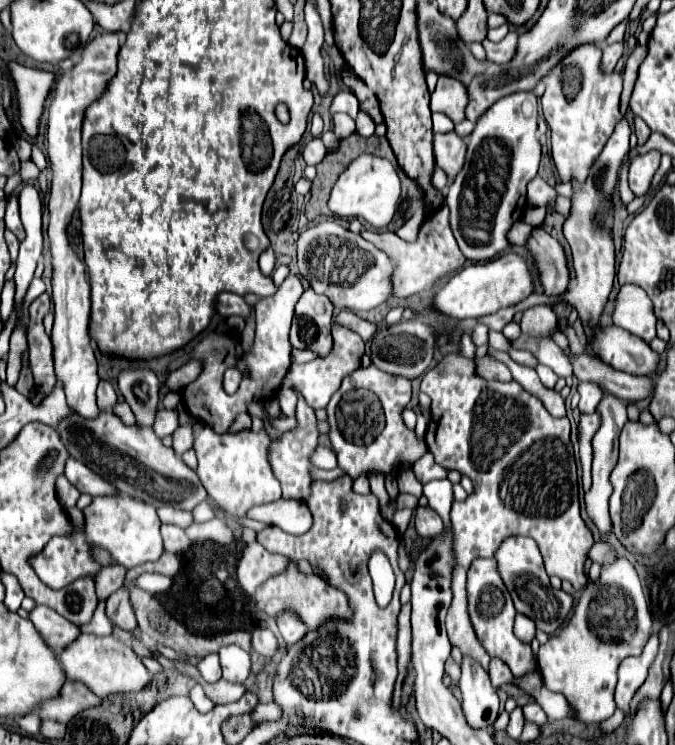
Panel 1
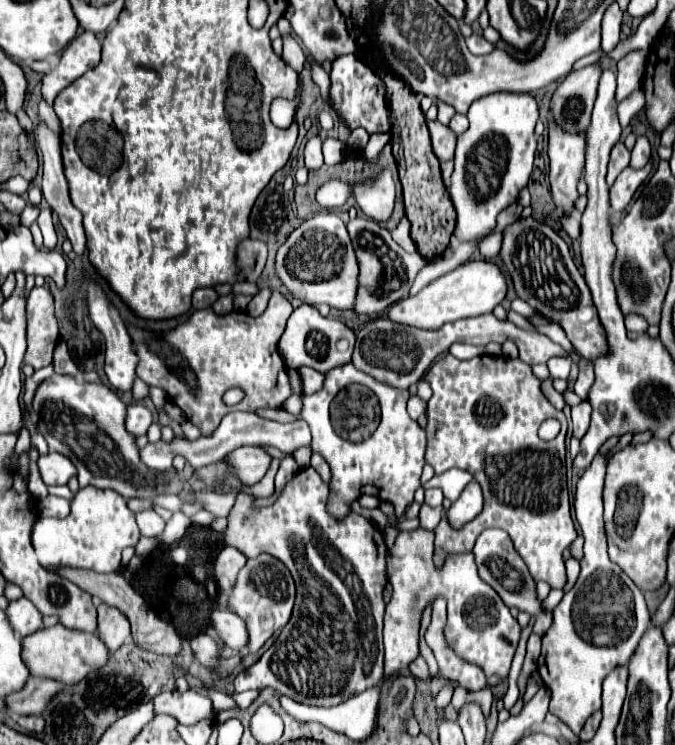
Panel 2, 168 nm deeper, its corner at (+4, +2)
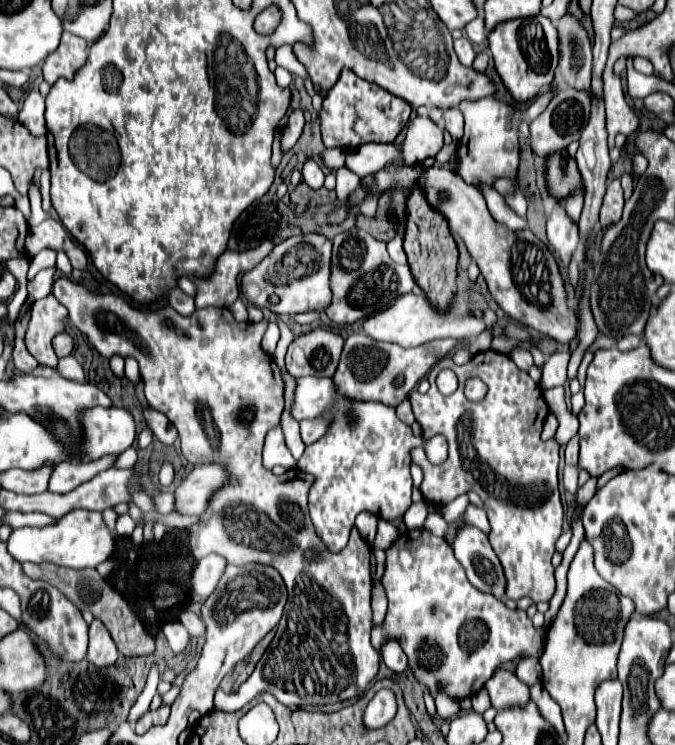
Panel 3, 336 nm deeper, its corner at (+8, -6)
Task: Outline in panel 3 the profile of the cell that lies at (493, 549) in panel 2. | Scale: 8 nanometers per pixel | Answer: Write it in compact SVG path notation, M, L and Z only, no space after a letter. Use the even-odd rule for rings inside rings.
M461 524L457 528L457 534L451 546L453 546L455 558L465 568L469 582L481 592L493 594L495 598L503 600L505 576L503 576L501 562L495 556L487 536L471 524Z

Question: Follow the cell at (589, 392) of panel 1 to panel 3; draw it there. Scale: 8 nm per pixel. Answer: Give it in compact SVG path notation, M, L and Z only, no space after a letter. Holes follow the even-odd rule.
M575 436L565 448L565 464L577 464L577 452L579 452L579 438Z

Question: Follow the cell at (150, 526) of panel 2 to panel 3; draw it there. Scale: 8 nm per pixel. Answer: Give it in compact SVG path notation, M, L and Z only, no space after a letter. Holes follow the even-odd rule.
M121 514L121 516L117 518L117 526L115 526L115 530L117 530L119 536L131 536L133 528L135 528L135 520L129 518L127 514Z

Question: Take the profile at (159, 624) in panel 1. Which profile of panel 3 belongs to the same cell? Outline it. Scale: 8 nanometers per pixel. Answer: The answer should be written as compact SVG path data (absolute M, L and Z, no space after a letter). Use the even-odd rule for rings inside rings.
M23 562L21 564L23 572L33 578L33 580L43 580L49 582L51 586L57 586L57 590L61 590L81 612L89 610L97 620L101 620L105 624L105 628L109 630L111 638L115 640L119 652L123 656L145 656L151 654L155 650L155 642L153 638L145 632L145 626L141 624L141 620L137 618L137 614L129 608L129 604L123 600L123 596L119 592L115 592L99 574L97 570L73 570L73 568L61 568L49 562L43 564L31 564L31 562Z

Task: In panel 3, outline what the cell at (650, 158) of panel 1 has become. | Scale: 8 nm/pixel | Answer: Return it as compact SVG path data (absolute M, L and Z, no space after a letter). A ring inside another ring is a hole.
M613 180L613 182L607 186L605 198L603 198L599 224L601 224L603 228L615 224L615 222L621 218L621 210L623 210L623 188L621 188L621 182L619 182L619 180Z

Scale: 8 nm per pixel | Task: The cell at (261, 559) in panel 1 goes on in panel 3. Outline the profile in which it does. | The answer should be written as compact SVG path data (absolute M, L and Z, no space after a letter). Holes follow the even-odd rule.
M209 554L209 556L201 558L195 564L193 574L191 574L191 590L199 598L205 600L215 590L219 578L221 578L221 572L225 570L225 564L227 564L225 558L217 556L217 554Z

